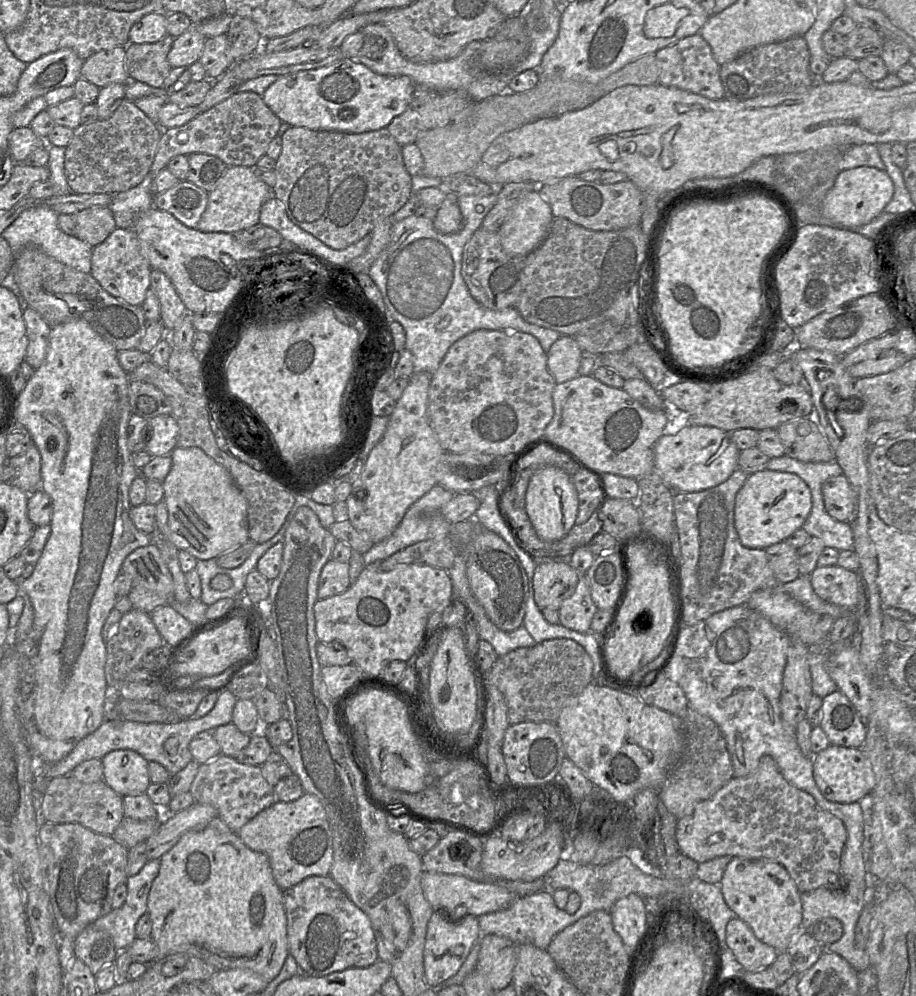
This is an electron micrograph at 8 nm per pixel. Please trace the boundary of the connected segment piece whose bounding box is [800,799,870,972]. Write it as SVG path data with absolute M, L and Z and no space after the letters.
M826 799L816 801L824 810L830 812L843 823L847 831L847 839L840 861L839 874L835 882L822 886L810 892L800 893L802 901L802 931L810 932L813 925L824 918L836 918L843 926L842 937L824 946L824 951L831 951L844 958L857 972L870 968L866 950L855 947L855 927L865 906L865 891L867 887L867 871L863 852L864 816L860 802L841 804Z

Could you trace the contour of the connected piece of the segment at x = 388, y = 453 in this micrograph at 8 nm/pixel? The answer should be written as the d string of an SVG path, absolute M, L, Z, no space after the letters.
M415 373L402 396L396 401L393 413L389 416L386 431L373 447L364 462L363 470L353 485L351 495L345 501L348 519L361 533L366 533L372 542L378 543L395 531L409 507L440 482L442 471L441 455L445 452L433 432L428 419L428 390L431 373Z

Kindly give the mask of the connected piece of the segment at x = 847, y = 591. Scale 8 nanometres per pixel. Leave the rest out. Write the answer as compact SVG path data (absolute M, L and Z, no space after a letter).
M838 565L816 567L809 575L814 592L824 601L843 609L855 609L860 603L858 572Z

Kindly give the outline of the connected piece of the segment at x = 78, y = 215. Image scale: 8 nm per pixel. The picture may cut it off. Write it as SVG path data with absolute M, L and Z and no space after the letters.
M92 206L71 214L76 237L92 247L102 243L116 228L112 211L107 206Z

